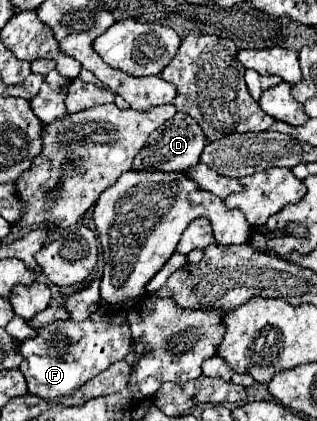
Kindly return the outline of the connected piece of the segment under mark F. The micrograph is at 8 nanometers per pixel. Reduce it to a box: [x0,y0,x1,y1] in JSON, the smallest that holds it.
[19,309,133,401]

